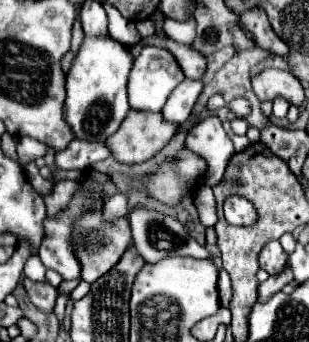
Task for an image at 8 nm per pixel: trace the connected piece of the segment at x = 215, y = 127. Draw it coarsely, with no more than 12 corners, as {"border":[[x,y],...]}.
{"border":[[215,114],[189,130],[185,148],[207,162],[199,186],[223,178],[233,142]]}

